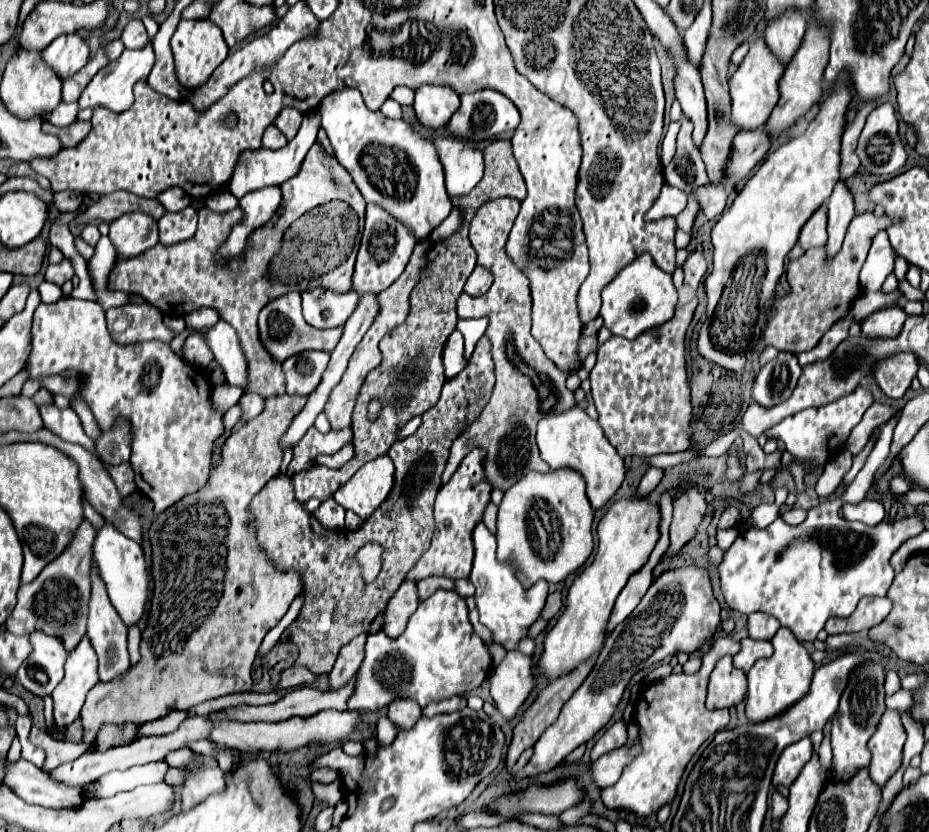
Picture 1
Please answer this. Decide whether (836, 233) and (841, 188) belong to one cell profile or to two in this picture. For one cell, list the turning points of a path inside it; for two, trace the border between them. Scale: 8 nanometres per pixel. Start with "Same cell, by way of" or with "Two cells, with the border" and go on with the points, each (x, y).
Same cell, by way of (841, 222)

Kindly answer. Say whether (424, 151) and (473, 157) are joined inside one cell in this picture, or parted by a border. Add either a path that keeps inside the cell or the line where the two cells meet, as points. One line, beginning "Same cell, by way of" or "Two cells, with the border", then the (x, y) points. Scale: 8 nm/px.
Two cells, with the border (433, 140), (435, 143), (436, 150), (438, 151), (438, 156), (440, 157), (443, 166), (447, 193), (451, 199)

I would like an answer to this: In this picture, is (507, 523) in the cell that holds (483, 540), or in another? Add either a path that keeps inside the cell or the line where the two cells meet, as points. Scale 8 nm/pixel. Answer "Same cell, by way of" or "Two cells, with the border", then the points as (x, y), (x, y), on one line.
Two cells, with the border (495, 534), (497, 538), (498, 560), (503, 563), (510, 562), (513, 566), (513, 569), (515, 569), (516, 578), (520, 582)

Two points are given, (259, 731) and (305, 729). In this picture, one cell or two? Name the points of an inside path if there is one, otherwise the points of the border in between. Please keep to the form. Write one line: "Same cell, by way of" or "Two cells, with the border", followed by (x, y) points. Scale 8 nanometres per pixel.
Same cell, by way of (283, 733)

